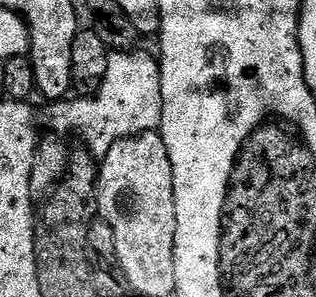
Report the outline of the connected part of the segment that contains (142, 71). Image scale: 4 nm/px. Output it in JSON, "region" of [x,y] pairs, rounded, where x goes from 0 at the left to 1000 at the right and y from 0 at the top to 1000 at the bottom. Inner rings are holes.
{"region":[[[443,172],[354,175],[345,239],[294,327],[241,323],[237,340],[203,333],[165,350],[158,428],[177,451],[250,448],[272,512],[323,535],[370,481],[399,461],[449,448],[487,448],[516,414],[516,337],[509,333],[509,253],[503,209],[487,189]]]}

